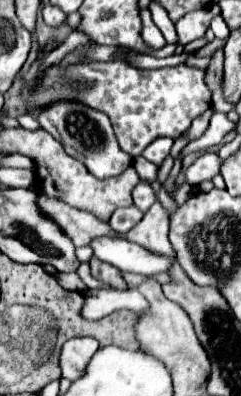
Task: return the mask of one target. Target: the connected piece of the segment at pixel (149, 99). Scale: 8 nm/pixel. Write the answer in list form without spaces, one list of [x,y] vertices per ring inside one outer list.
[[[124,62],[54,64],[36,76],[36,80],[26,82],[20,96],[34,118],[38,118],[40,110],[58,100],[78,102],[104,112],[112,122],[120,148],[136,158],[156,138],[178,138],[184,134],[190,122],[210,108],[211,93],[207,93],[204,77],[205,70],[188,68],[184,64],[158,70],[138,70]]]

